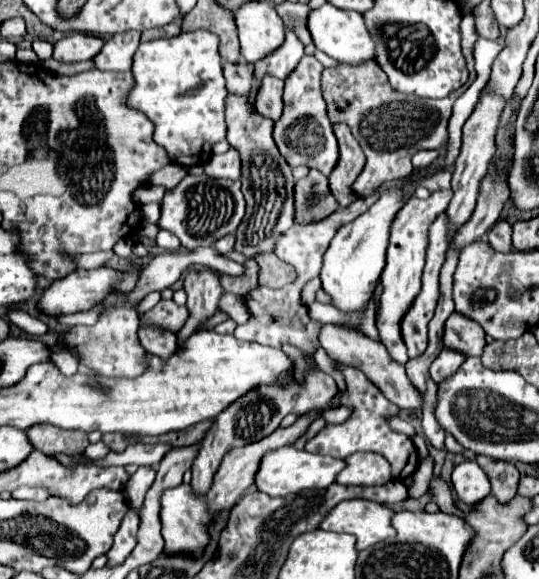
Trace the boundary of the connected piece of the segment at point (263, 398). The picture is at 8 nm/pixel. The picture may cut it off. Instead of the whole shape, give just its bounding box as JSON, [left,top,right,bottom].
[190,371,338,495]

